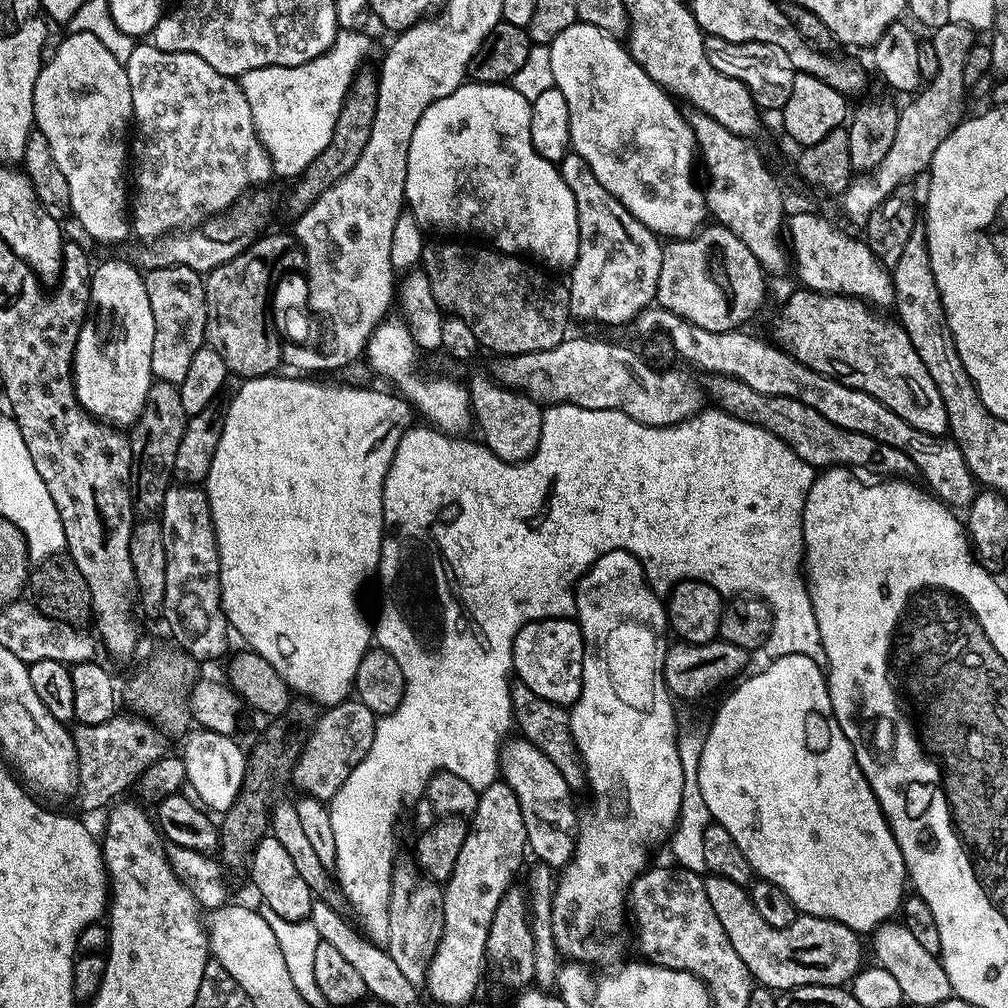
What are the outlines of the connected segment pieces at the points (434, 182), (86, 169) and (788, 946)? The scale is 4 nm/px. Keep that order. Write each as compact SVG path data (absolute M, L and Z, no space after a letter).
M465 82L450 94L446 94L446 98L438 98L438 102L431 104L426 110L426 114L422 114L418 118L418 126L414 126L414 138L410 138L410 150L406 158L406 186L404 187L406 208L425 229L449 228L452 232L477 232L478 235L485 236L489 240L485 241L493 249L505 254L529 252L533 256L529 256L533 261L539 262L541 265L549 264L549 266L544 265L549 269L564 268L564 270L571 270L576 264L580 244L578 210L574 202L574 194L570 190L570 186L566 186L559 167L553 161L539 156L534 150L534 146L530 142L531 113L532 106L529 100L522 98L522 94L518 94L518 90L514 90L507 83Z
M73 32L65 35L61 39L56 53L47 57L46 63L41 67L37 76L37 81L34 82L33 118L38 132L45 135L49 142L54 161L57 162L58 168L65 175L66 183L70 190L69 206L71 215L76 215L77 222L86 231L92 232L92 236L96 240L105 240L106 243L110 244L114 240L124 240L127 236L130 236L130 212L126 207L126 196L124 200L124 160L126 164L130 156L130 144L126 137L129 135L130 121L132 120L132 95L130 94L130 78L128 77L127 67L121 60L114 58L114 54L110 54L110 50L106 50L106 46L102 46L102 42L98 42L98 38L94 38L94 34Z
M797 915L788 926L783 926L784 932L768 932L768 990L791 990L802 986L844 986L860 971L864 956L864 948L860 945L861 937L850 930L842 922L834 922L817 916Z

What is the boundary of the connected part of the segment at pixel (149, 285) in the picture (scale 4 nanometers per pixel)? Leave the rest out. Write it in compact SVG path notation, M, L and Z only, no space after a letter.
M166 266L147 271L144 276L144 285L155 324L154 346L151 347L153 377L157 380L178 384L186 378L186 370L189 369L191 359L206 342L208 307L205 302L203 277L188 267Z

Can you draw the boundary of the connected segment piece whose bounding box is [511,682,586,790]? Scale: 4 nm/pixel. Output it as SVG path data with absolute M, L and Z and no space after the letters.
M513 683L511 689L512 718L518 732L520 728L519 735L523 739L529 740L534 746L538 746L538 750L542 750L542 754L546 754L546 758L550 758L550 762L554 762L554 766L558 766L558 774L562 774L562 778L566 778L569 788L583 789L586 784L584 759L580 756L574 742L569 709L562 704L546 702L546 698L534 694L534 690L530 690L530 686L525 684Z

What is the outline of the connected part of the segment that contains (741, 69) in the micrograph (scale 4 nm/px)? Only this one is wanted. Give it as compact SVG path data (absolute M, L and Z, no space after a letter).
M712 35L705 39L704 48L716 70L723 76L734 77L749 87L757 107L778 112L789 101L797 72L782 50L766 43L731 43L727 37L718 38Z

